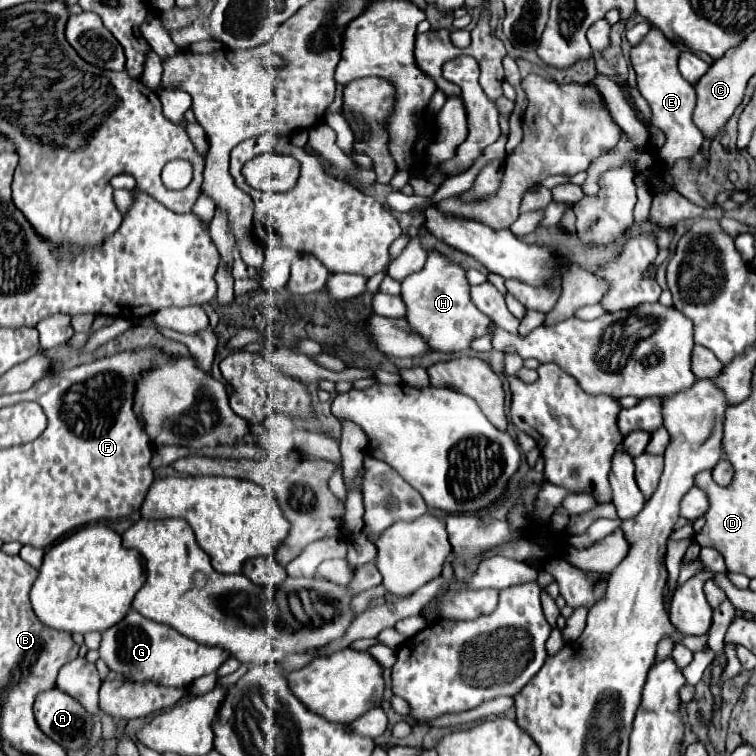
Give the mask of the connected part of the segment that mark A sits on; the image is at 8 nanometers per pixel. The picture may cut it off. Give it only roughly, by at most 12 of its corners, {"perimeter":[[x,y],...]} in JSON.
{"perimeter":[[57,687],[37,695],[39,729],[67,751],[89,745],[93,715]]}

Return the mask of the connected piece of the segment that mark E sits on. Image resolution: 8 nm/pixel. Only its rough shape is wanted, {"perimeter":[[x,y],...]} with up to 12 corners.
{"perimeter":[[655,29],[631,49],[651,125],[665,133],[669,167],[697,155],[695,89],[681,51]]}

